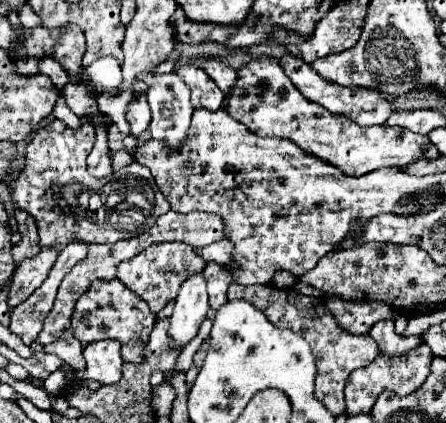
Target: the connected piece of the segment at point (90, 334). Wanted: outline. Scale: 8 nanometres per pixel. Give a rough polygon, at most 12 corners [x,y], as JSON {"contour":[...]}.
{"contour":[[122,281],[94,285],[74,309],[82,343],[118,339],[142,363],[156,323]]}

